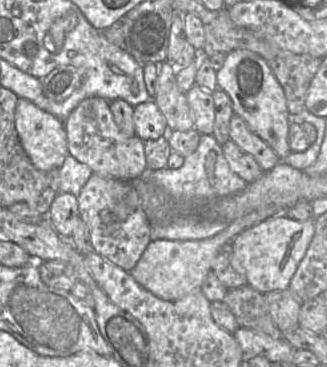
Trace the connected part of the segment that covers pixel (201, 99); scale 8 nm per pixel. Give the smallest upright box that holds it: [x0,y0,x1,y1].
[186,85,215,135]

